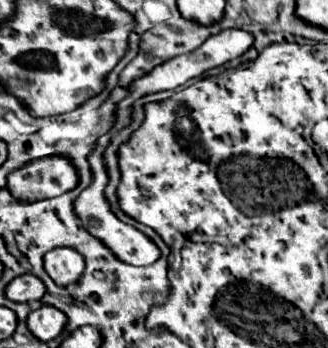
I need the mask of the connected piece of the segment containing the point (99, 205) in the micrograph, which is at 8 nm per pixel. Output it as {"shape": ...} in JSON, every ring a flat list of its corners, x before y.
{"shape":[[91,152,87,160,89,160,89,166,91,166,91,172,93,172,93,182,77,196,77,200,73,204,73,210,75,210,75,214,79,218,79,222,83,224,83,228,91,236,99,238,115,254,117,260,121,260,125,264,131,264,131,266,149,266,149,264,153,264,159,258,157,246,145,234,135,230,133,226,119,222,113,216,113,212,109,210,109,204,107,204,107,200,103,196,103,188,107,184,107,172,103,168,103,152]]}

